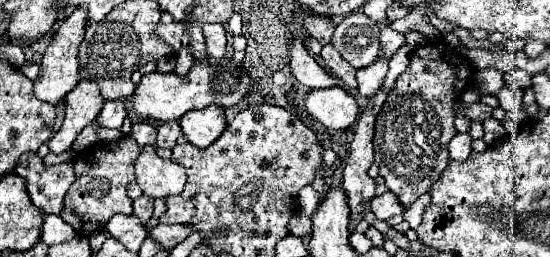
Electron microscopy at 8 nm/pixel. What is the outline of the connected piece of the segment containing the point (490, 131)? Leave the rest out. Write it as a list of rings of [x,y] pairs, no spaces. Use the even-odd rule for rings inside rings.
[[[490,117],[490,119],[484,121],[484,137],[482,137],[482,139],[484,139],[488,145],[494,145],[494,143],[506,139],[506,129],[502,127],[500,121],[496,121],[494,117]]]

